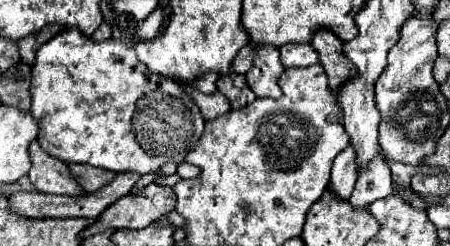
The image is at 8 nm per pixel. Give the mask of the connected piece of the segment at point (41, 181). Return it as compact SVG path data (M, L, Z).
M36 140L30 146L30 158L32 168L28 172L28 178L36 190L48 194L66 194L72 198L84 196L84 188L70 174L68 164L44 152Z

